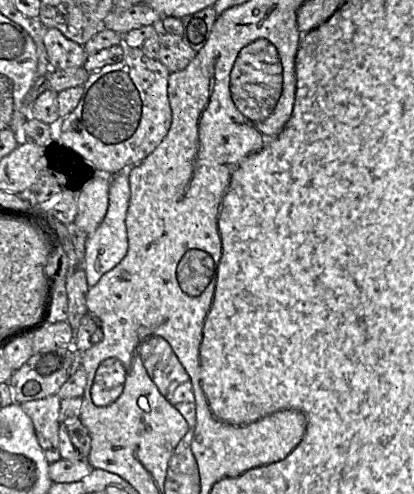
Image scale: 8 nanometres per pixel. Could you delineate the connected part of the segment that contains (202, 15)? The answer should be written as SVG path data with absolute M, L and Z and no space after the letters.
M214 6L204 8L182 18L182 39L196 53L206 44L216 18Z

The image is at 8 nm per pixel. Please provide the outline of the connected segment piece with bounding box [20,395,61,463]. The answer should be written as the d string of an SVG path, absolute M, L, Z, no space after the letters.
M57 395L21 403L31 418L36 437L49 463L61 459L59 451L60 401Z

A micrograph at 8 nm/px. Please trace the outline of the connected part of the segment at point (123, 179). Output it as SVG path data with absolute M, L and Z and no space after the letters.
M119 172L110 178L109 203L105 217L85 242L84 270L87 284L95 286L100 278L113 269L125 257L128 250L126 214L130 201L130 185L127 172Z

